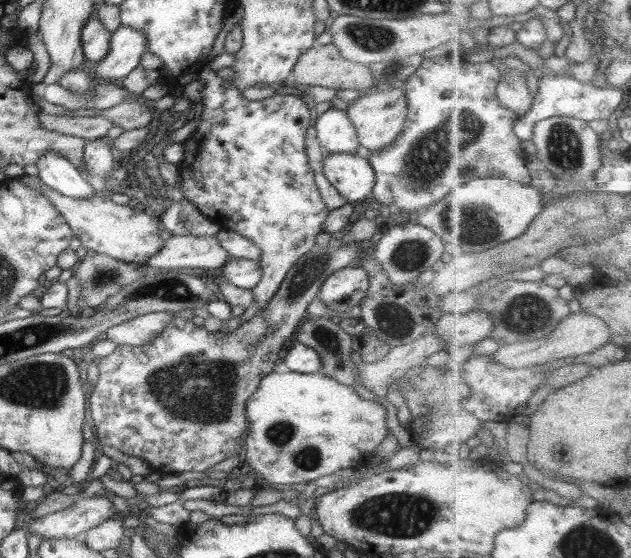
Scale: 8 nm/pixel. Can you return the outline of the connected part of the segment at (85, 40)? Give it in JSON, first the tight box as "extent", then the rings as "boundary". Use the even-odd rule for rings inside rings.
{"extent":[82,17,112,62],"boundary":[[[96,17],[90,18],[82,28],[82,49],[87,60],[100,62],[106,58],[110,50],[110,38],[112,33],[104,28]]]}

